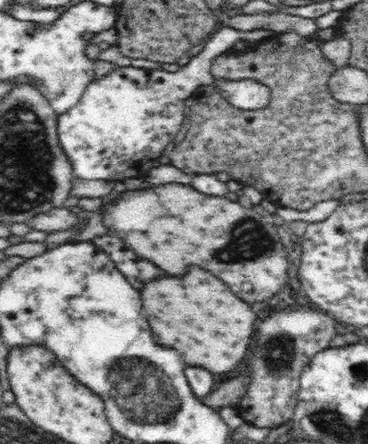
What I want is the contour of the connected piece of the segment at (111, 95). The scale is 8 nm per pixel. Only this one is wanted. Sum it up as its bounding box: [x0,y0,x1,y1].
[58,26,275,180]

